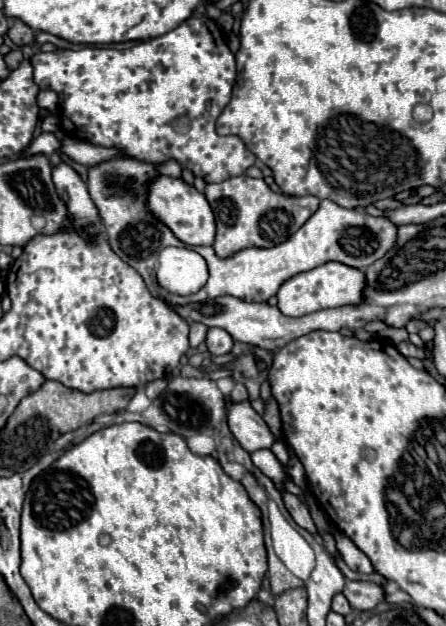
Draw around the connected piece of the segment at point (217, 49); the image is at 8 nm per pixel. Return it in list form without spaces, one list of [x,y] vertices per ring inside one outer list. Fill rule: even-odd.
[[[191,17],[173,31],[123,51],[103,47],[85,47],[79,51],[55,49],[49,53],[37,51],[31,57],[31,65],[39,89],[51,89],[59,95],[59,127],[67,137],[89,141],[99,147],[115,147],[123,157],[153,165],[173,159],[195,177],[205,179],[205,183],[221,183],[243,175],[255,163],[255,155],[239,137],[221,137],[215,131],[215,121],[231,99],[237,69],[235,55],[225,45],[217,23],[209,17]],[[175,123],[181,123],[183,133],[175,131]]]

